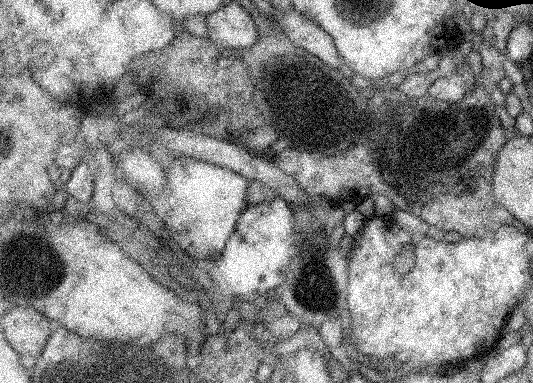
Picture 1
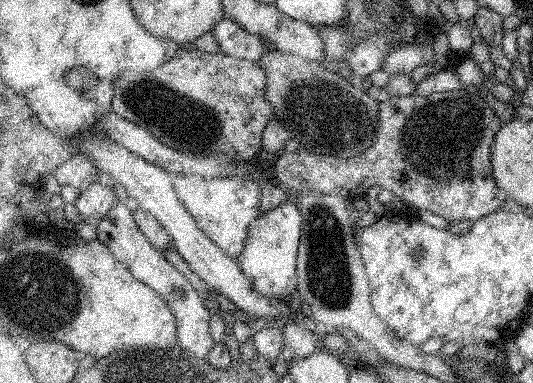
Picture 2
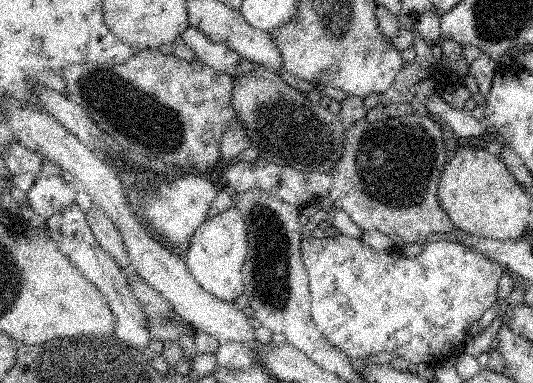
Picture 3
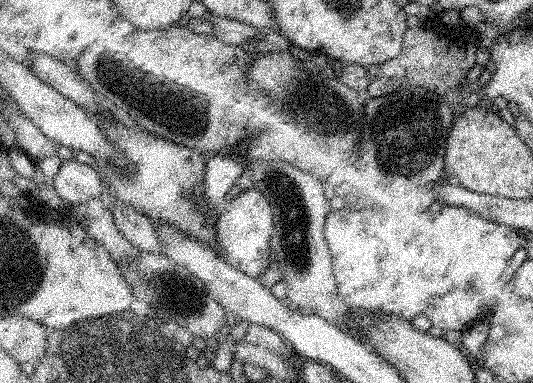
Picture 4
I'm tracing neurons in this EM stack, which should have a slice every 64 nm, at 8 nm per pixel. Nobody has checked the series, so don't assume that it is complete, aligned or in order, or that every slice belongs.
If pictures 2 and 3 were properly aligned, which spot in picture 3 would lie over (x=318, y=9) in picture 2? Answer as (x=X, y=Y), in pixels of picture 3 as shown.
(x=285, y=22)

